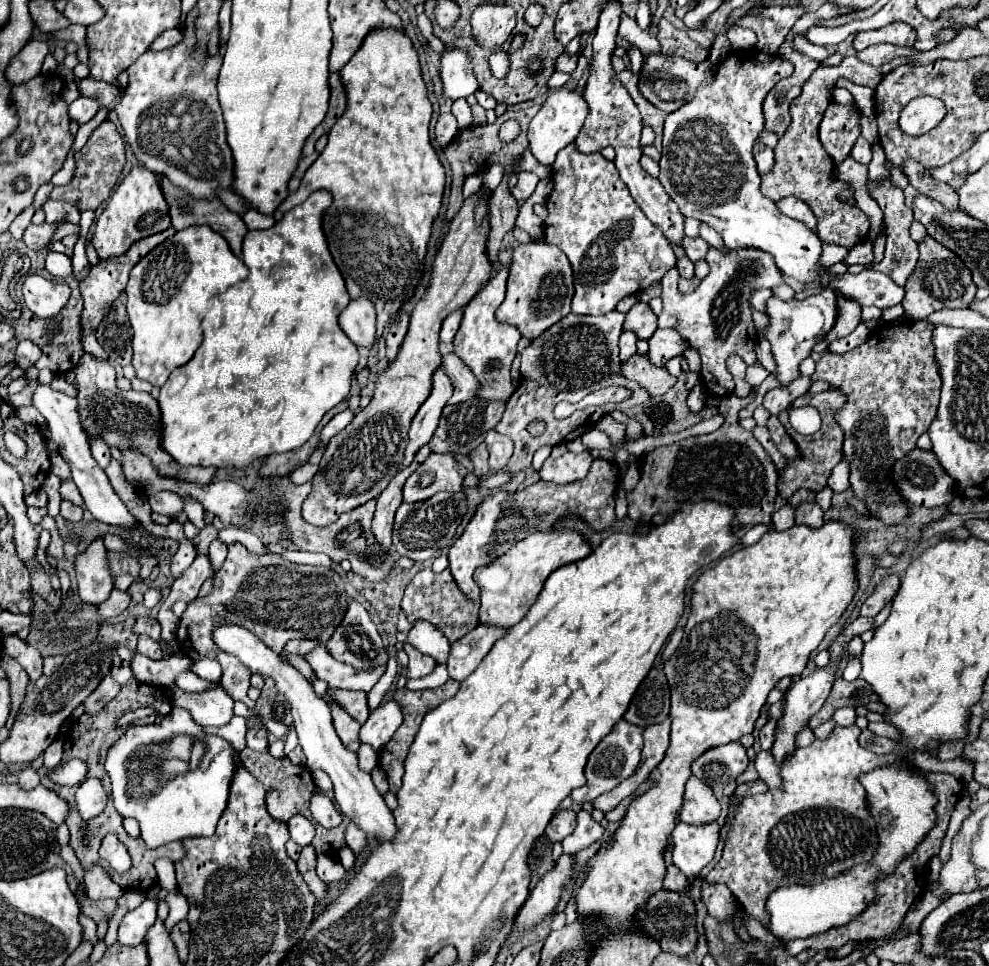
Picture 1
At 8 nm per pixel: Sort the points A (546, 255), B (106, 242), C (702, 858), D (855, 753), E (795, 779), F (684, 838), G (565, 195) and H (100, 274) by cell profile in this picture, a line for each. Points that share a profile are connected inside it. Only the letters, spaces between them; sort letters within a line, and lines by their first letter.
A
B
C F
D E
G
H

